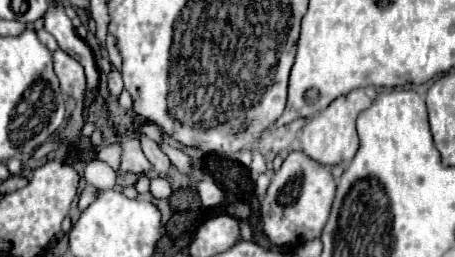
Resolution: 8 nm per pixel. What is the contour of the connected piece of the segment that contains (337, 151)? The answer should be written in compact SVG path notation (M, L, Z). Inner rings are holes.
M354 89L348 95L334 99L324 111L320 111L314 119L310 119L304 125L302 137L300 137L300 149L308 157L312 157L324 165L338 165L338 163L352 161L356 151L360 149L360 141L358 141L358 133L356 133L356 117L362 113L362 109L368 109L372 105L372 101L374 99L368 97L368 93L364 89Z

